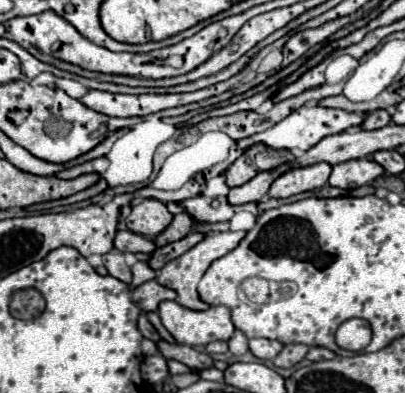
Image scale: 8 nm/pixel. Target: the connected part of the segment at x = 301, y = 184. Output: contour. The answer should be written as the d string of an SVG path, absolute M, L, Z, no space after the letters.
M315 163L315 165L291 169L271 183L269 197L291 197L303 191L317 191L321 185L327 183L329 173L331 173L331 165L327 163Z

